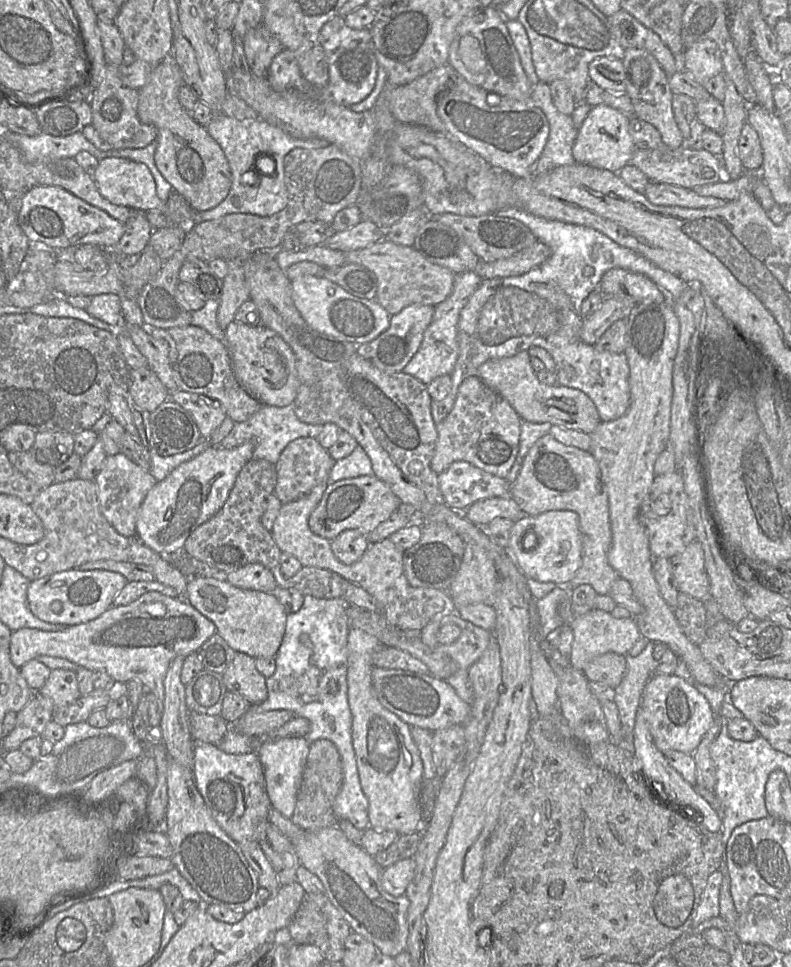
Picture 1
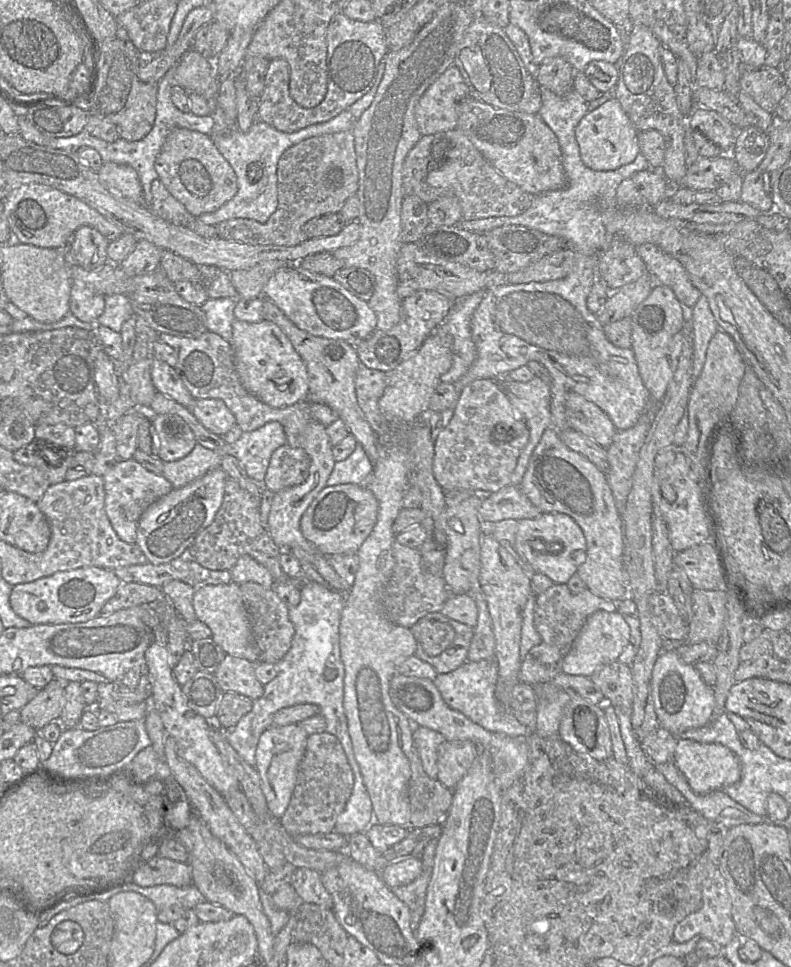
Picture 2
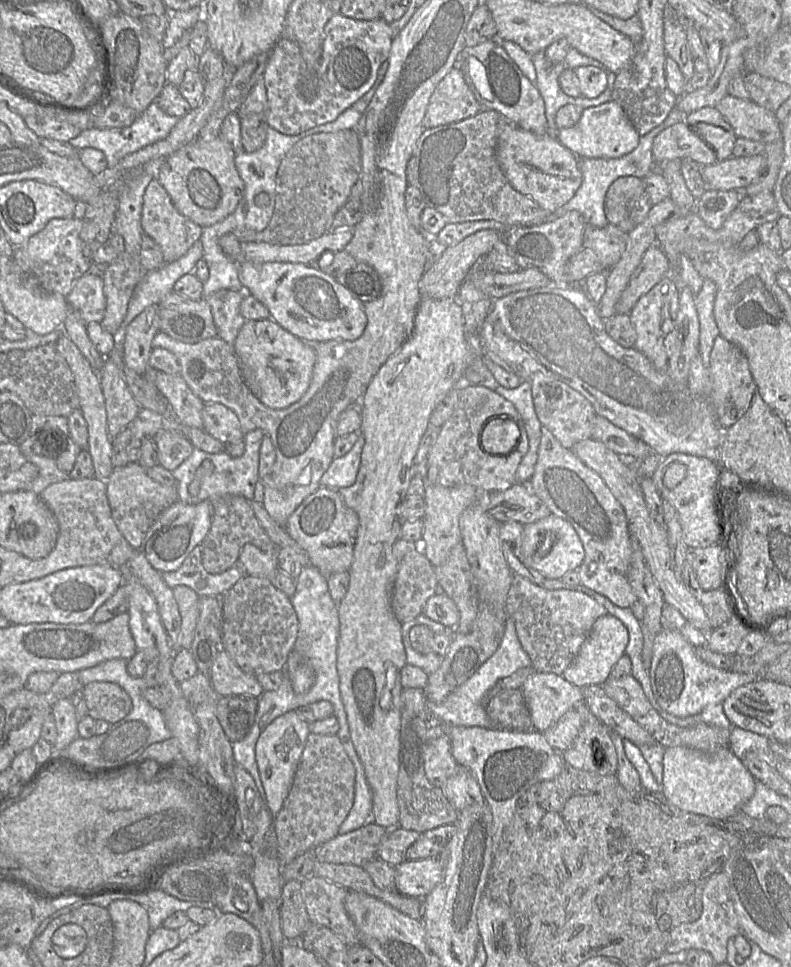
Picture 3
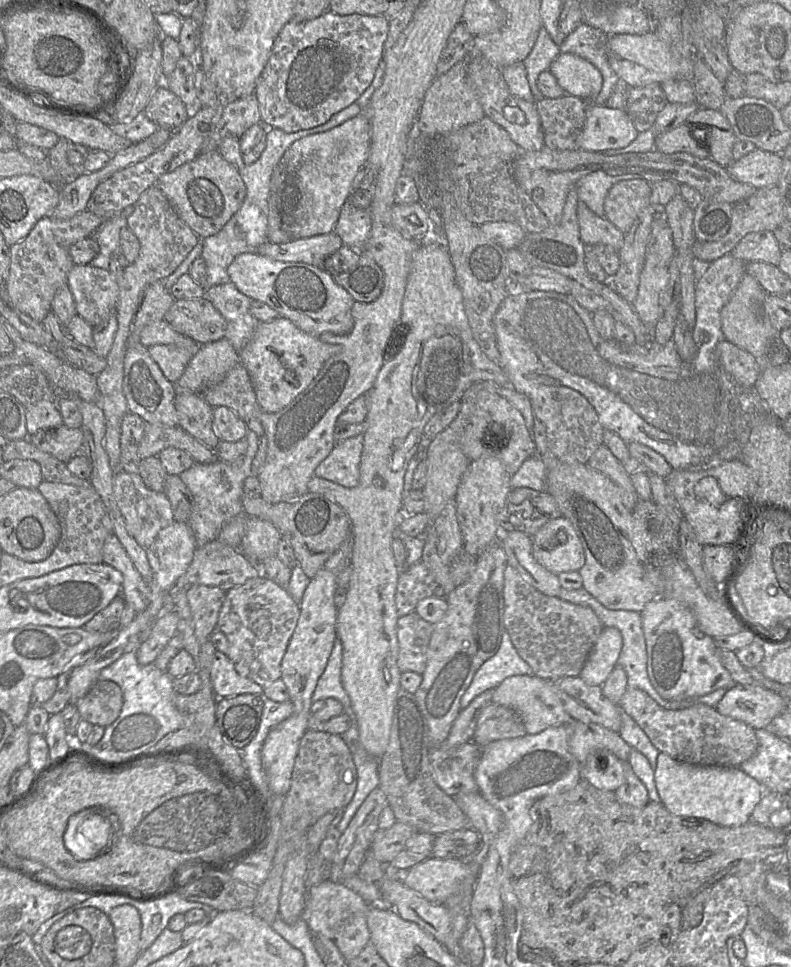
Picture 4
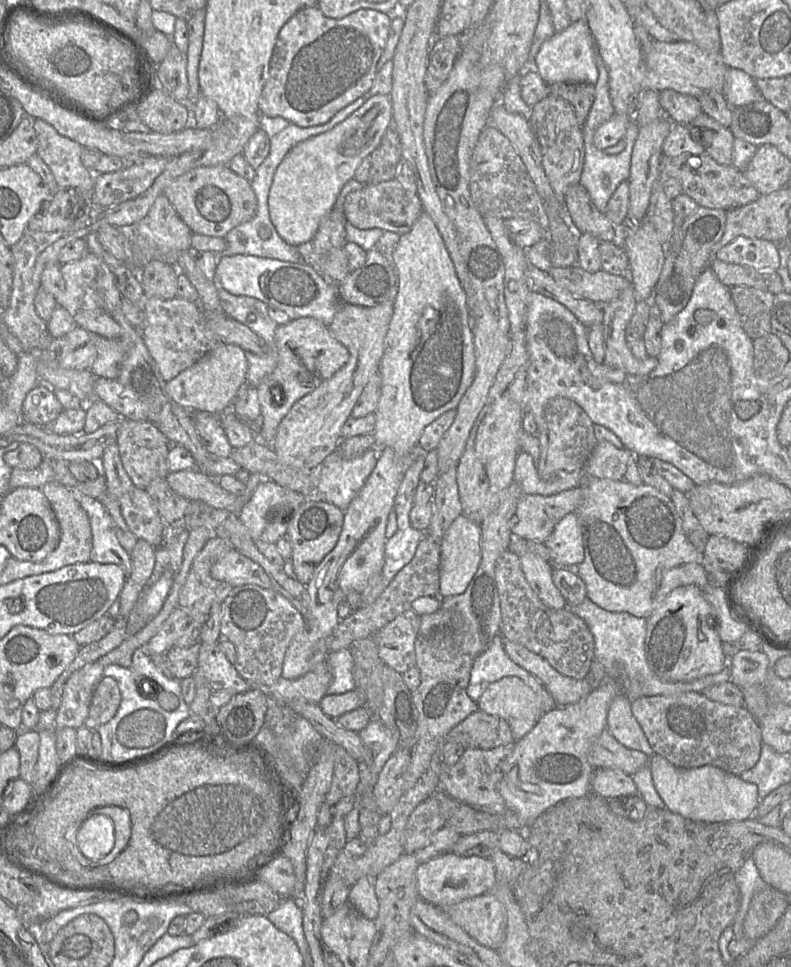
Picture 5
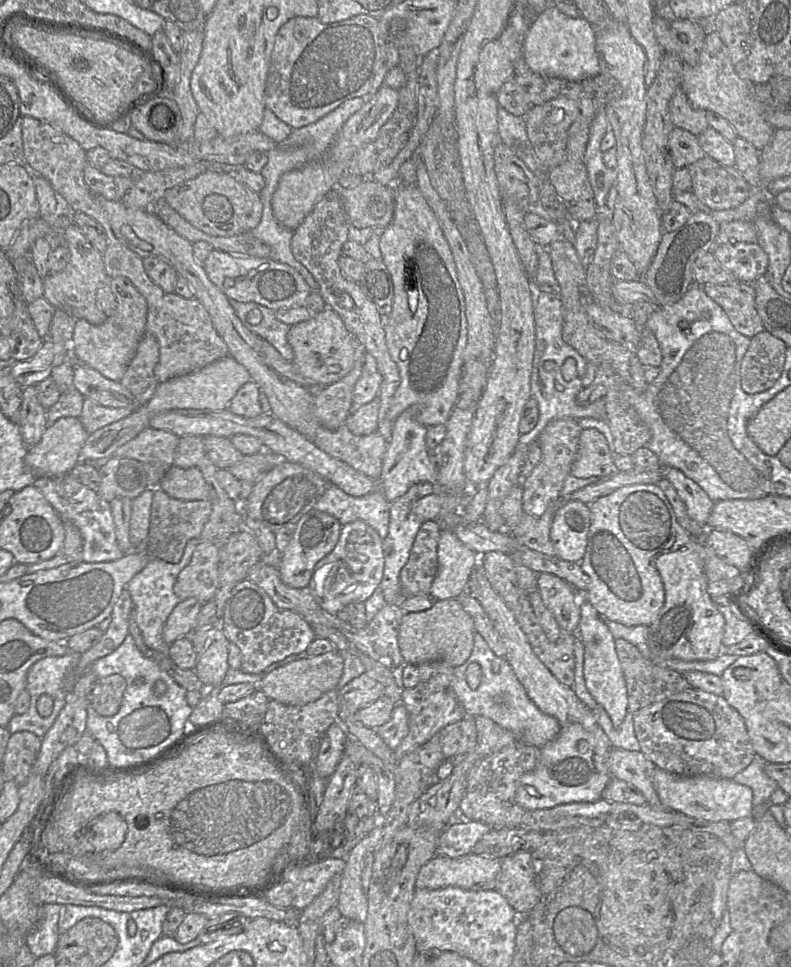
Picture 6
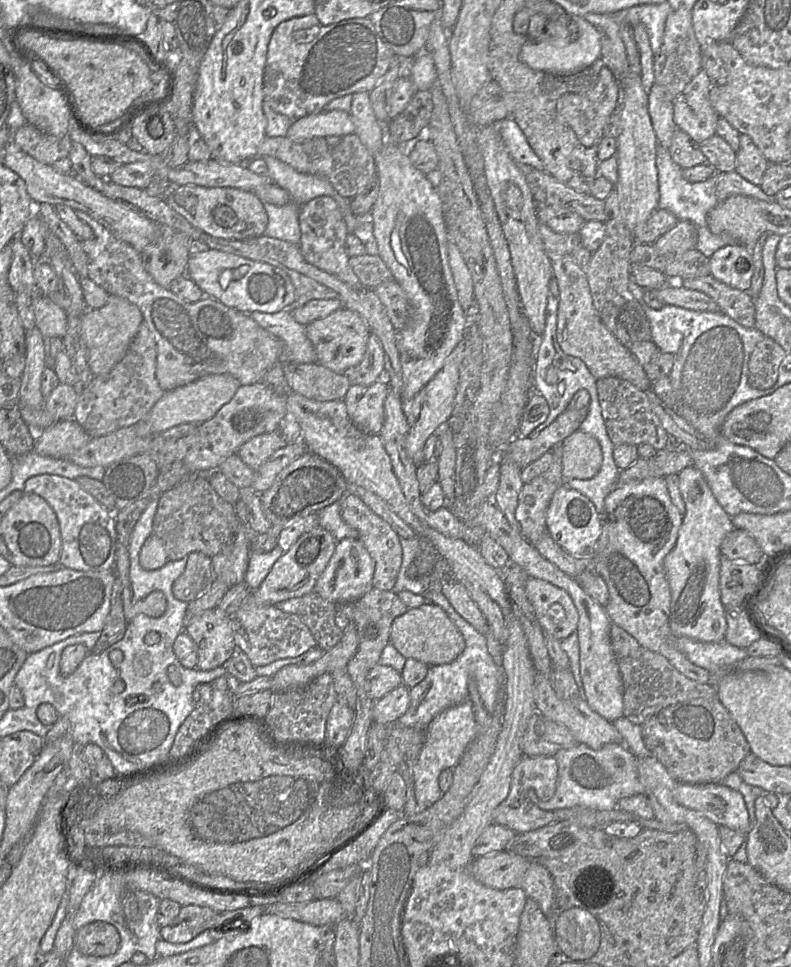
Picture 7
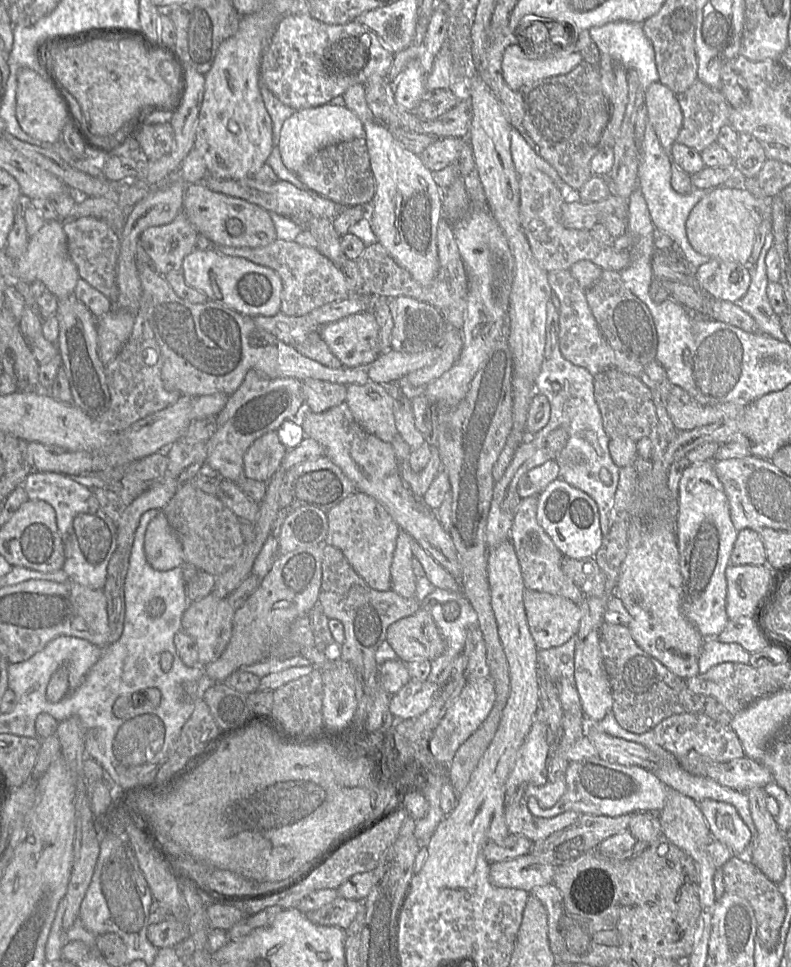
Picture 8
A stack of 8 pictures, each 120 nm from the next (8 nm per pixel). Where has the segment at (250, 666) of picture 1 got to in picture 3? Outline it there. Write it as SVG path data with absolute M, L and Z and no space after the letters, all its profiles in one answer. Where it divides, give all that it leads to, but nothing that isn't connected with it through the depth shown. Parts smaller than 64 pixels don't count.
M224 650L219 651L209 677L219 697L242 695L259 698L265 692L258 678L244 672Z

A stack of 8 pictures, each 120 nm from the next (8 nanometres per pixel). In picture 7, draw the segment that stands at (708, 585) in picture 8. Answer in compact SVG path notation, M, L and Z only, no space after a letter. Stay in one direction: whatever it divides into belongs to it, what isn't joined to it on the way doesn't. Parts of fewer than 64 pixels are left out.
M693 466L686 467L678 473L678 477L685 513L676 544L663 561L671 592L669 626L675 638L718 642L724 639L727 629L719 591L721 543L734 526L701 471Z

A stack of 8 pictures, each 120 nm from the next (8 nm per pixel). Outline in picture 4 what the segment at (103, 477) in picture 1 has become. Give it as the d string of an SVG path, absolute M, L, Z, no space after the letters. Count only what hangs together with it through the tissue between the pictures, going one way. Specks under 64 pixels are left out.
M122 470L115 472L113 495L128 533L145 549L152 545L163 528L174 521L171 504L166 494L149 489L139 473L128 473Z

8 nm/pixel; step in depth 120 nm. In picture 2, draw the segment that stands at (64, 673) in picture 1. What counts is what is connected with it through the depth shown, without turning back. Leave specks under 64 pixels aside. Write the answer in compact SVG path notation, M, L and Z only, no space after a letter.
M54 679L24 706L20 722L40 732L50 722L58 721L64 705L64 682Z

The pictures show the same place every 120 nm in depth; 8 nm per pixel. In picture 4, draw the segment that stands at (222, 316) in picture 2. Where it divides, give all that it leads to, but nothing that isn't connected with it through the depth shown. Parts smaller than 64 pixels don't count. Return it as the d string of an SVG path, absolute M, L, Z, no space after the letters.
M232 283L205 288L205 296L227 323L225 339L239 354L260 323L250 312L252 299Z

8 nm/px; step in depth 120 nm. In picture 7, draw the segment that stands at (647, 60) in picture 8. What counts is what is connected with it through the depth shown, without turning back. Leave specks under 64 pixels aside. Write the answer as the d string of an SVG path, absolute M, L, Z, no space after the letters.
M665 1L660 4L640 4L608 14L589 13L584 18L598 29L607 27L609 23L630 27L644 24L652 52L656 56L662 46L666 19L672 11L669 2Z

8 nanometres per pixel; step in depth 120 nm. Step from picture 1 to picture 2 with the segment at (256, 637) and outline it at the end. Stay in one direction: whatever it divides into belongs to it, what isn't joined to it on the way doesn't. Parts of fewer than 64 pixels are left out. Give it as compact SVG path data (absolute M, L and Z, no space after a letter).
M239 584L206 585L195 590L193 607L198 620L212 631L212 639L226 654L259 662L260 650L254 642L251 618L244 603Z

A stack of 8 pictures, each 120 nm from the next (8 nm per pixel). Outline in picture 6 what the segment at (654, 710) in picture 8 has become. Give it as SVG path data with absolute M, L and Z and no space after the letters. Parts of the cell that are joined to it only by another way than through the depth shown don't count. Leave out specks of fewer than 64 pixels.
M616 639L616 652L626 680L628 712L635 714L655 702L688 690L691 687L685 676L667 667L654 664L645 658L638 648L624 639Z

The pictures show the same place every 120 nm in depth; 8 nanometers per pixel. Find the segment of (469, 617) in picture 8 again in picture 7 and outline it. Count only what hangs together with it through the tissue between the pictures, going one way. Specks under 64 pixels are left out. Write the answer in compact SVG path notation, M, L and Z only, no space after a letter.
M428 590L424 597L426 603L440 606L453 621L465 640L464 651L452 662L442 665L430 666L425 678L415 687L411 688L410 704L397 723L415 728L426 728L429 723L445 709L469 700L467 688L468 678L476 680L480 699L490 714L498 711L503 714L503 691L505 688L505 674L503 667L498 667L489 655L486 638L471 624L465 621L448 602L442 591Z

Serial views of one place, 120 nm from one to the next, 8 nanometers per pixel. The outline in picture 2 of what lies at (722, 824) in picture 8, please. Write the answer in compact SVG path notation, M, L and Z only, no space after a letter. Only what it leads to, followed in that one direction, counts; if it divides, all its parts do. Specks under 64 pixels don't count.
M678 739L673 762L696 794L722 790L741 778L738 758L729 748L719 743L706 744L691 739Z

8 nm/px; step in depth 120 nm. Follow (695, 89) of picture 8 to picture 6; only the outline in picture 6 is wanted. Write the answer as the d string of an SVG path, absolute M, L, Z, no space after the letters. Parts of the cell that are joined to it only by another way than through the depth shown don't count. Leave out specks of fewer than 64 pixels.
M680 87L673 94L669 108L674 127L687 130L696 136L709 127L706 110L694 108Z

